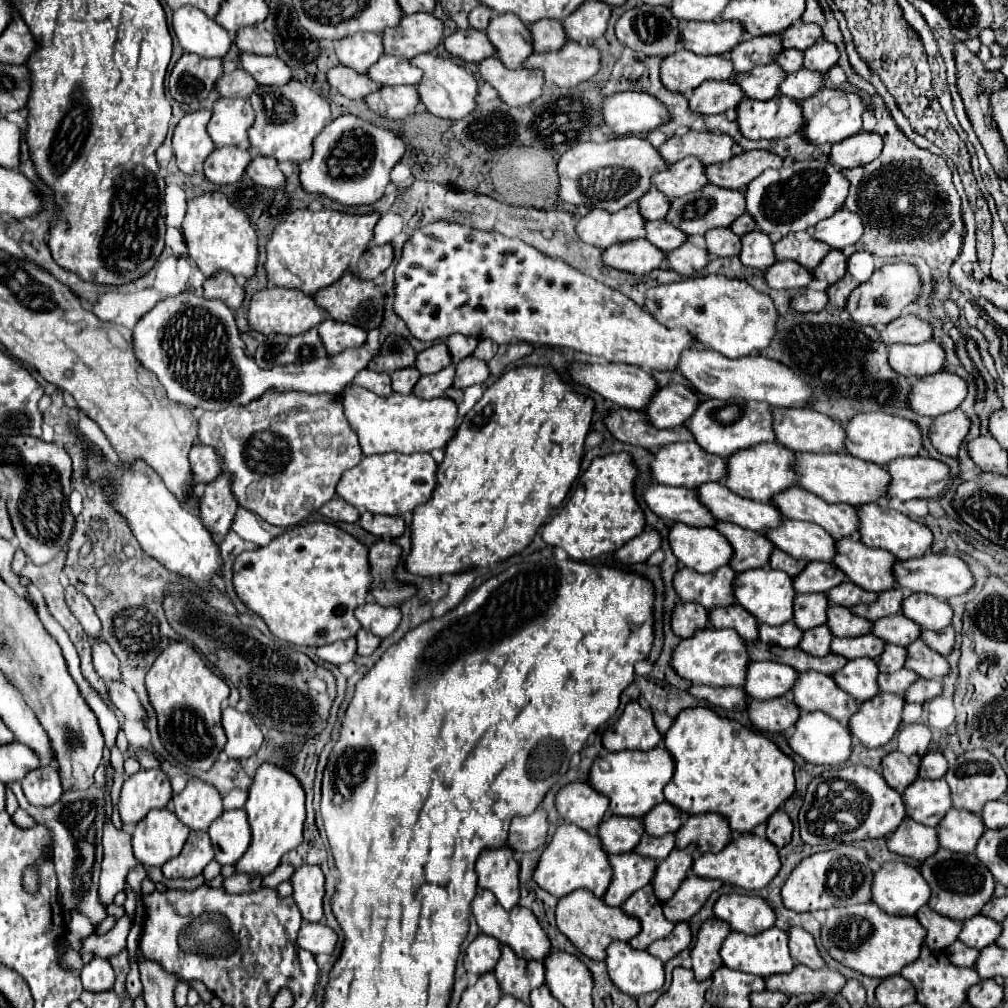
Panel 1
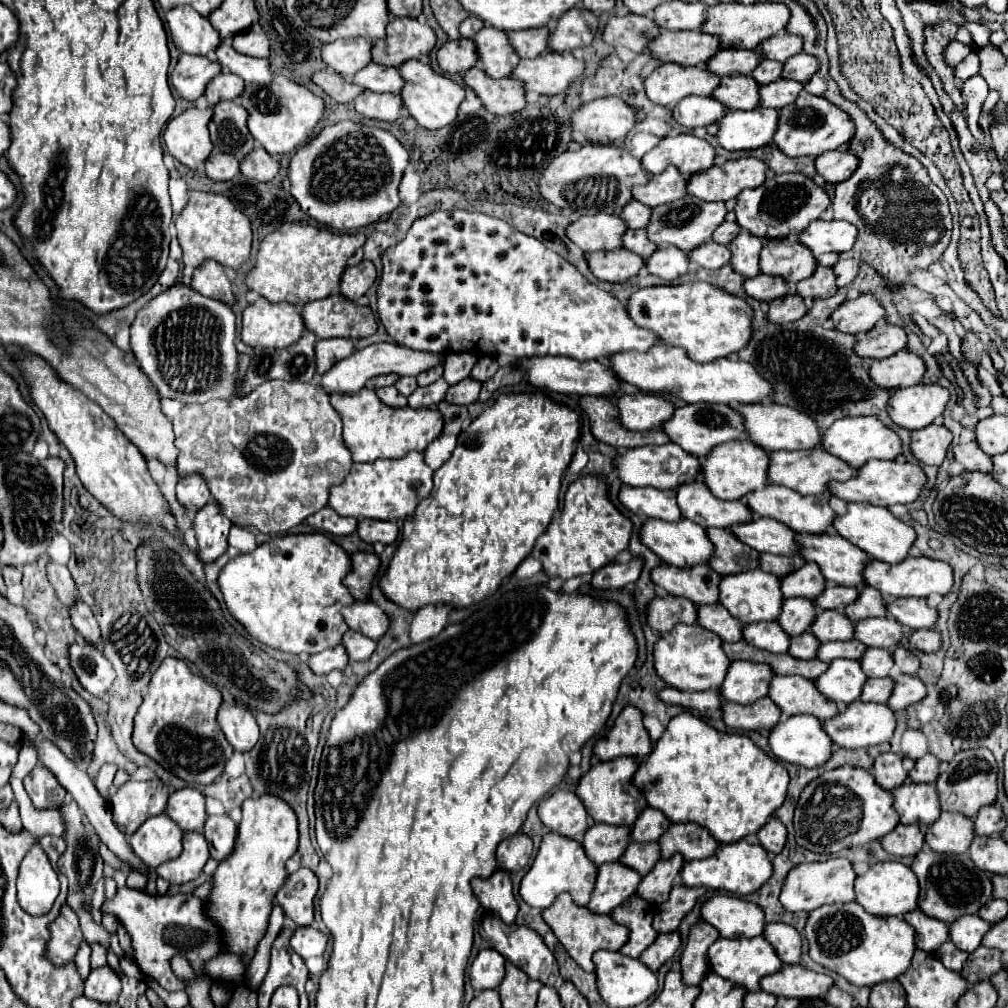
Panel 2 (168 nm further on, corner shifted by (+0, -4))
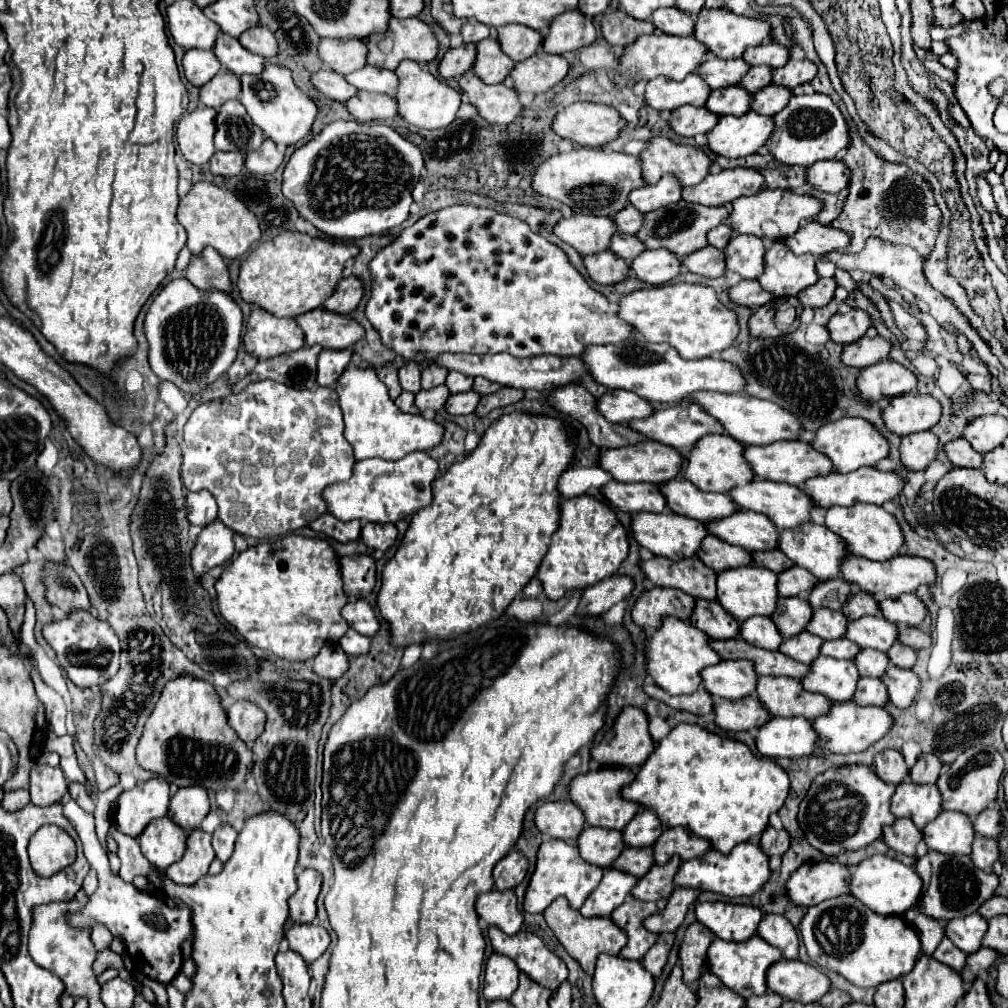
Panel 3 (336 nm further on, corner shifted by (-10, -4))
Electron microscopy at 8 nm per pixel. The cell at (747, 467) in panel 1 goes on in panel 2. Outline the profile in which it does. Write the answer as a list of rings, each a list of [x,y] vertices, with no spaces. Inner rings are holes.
[[[751,441],[723,443],[715,447],[703,465],[703,481],[719,499],[743,499],[747,493],[771,485],[769,479],[769,453]]]

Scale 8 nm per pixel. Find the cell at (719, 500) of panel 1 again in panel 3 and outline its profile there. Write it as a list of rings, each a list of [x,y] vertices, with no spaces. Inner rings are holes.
[[[683,477],[671,479],[671,483],[661,483],[659,489],[667,499],[667,509],[701,523],[729,517],[737,509],[729,495],[699,491],[691,481]]]

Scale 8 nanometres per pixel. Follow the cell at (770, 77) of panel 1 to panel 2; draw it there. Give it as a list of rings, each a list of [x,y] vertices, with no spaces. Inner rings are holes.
[[[725,77],[719,87],[711,93],[717,101],[721,101],[727,109],[755,109],[757,107],[757,91],[761,89],[753,77]]]

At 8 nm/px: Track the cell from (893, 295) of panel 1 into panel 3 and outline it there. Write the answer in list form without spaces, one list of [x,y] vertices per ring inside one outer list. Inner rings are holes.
[[[851,309],[847,313],[835,313],[829,319],[827,329],[829,329],[829,337],[833,343],[847,345],[865,335],[865,331],[869,329],[869,315],[861,309]]]

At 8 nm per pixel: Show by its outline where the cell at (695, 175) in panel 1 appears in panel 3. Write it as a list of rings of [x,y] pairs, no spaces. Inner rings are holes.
[[[665,175],[659,179],[659,183],[635,189],[629,195],[629,203],[641,213],[667,207],[671,203],[677,203],[679,199],[681,199],[681,185],[673,175]]]

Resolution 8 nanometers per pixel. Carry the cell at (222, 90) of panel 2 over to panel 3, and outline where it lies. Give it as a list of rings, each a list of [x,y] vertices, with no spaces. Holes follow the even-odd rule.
[[[217,73],[209,83],[201,87],[199,99],[203,105],[217,109],[221,103],[229,99],[237,99],[241,91],[241,83],[233,73]]]

